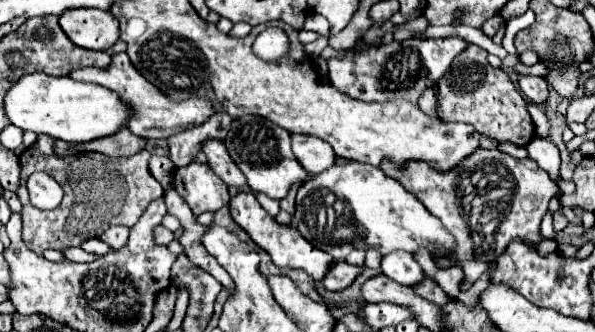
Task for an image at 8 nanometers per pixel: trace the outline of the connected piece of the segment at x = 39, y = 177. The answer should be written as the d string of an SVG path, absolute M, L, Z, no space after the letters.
M34 172L28 182L28 192L30 192L30 202L32 206L36 208L42 208L42 210L52 210L60 204L64 192L62 192L62 186L46 172Z

